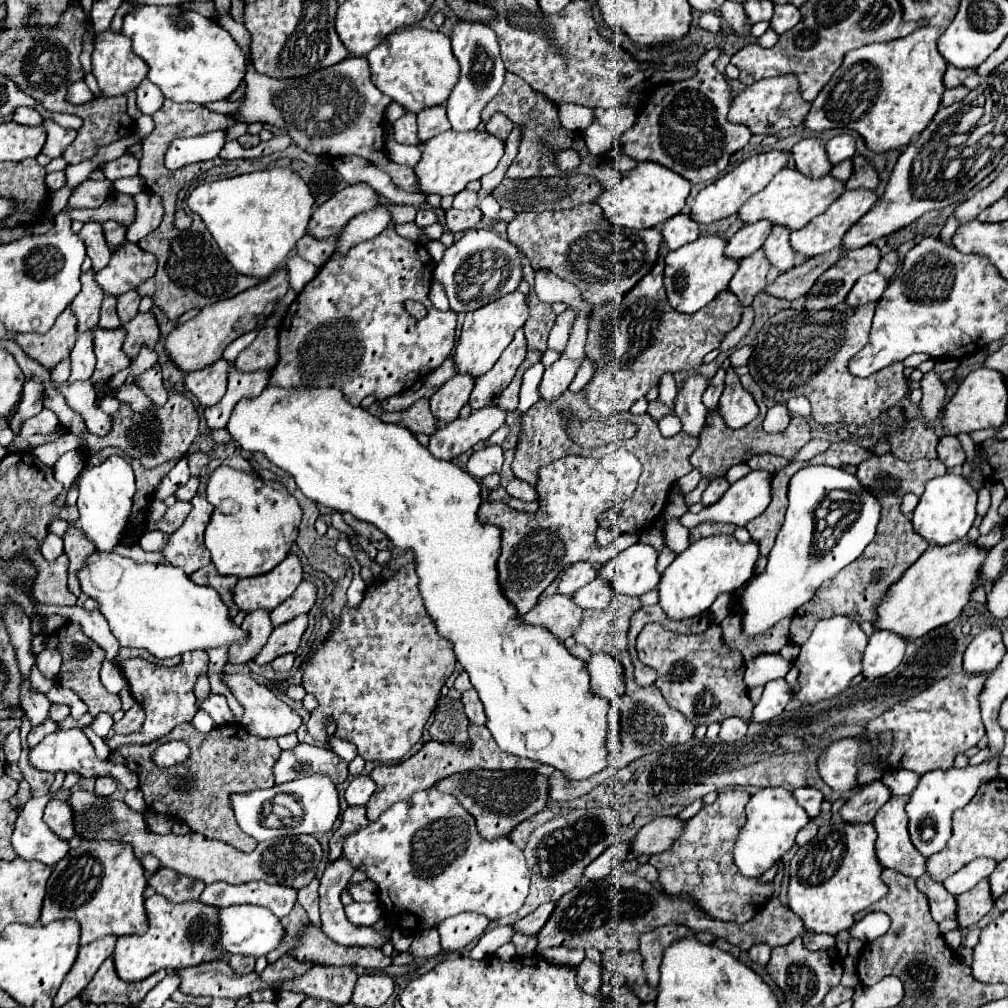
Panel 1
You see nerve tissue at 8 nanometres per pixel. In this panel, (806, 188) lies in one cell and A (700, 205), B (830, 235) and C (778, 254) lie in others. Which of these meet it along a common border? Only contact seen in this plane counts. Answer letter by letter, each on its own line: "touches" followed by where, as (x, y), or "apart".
A: touches (760, 189)
B: touches (820, 213)
C: touches (783, 225)

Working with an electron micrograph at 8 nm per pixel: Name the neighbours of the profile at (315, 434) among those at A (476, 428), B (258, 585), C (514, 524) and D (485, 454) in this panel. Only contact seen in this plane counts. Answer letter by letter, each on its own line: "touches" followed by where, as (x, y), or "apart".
A: touches (437, 456)
B: apart
C: touches (498, 559)
D: touches (473, 476)

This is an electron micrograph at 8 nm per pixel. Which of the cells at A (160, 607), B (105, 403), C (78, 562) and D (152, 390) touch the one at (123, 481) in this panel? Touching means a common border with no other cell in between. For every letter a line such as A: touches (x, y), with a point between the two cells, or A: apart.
A: touches (103, 551)
B: apart
C: touches (85, 536)
D: apart

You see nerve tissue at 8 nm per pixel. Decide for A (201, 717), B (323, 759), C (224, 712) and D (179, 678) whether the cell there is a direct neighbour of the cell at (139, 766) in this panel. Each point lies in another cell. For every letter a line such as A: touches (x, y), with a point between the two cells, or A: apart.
A: touches (202, 731)
B: touches (273, 766)
C: touches (225, 723)
D: touches (153, 740)

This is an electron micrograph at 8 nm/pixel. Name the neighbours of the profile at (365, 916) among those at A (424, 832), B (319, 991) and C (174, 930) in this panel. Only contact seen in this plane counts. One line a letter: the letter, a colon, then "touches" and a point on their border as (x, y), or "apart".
A: touches (382, 907)
B: apart
C: apart

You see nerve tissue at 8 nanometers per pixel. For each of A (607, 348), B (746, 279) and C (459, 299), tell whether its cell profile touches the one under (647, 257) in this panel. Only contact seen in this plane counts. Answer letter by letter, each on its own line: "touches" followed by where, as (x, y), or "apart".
A: touches (635, 284)
B: apart
C: touches (514, 244)

